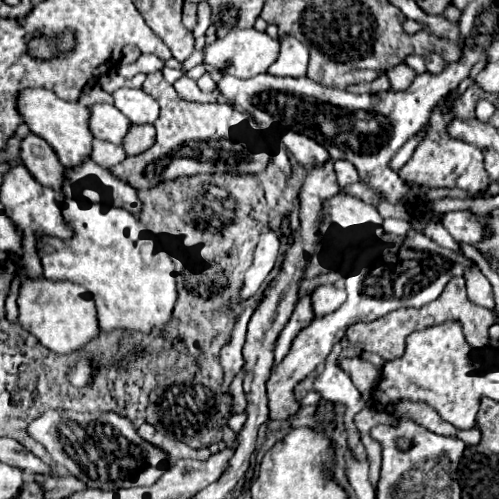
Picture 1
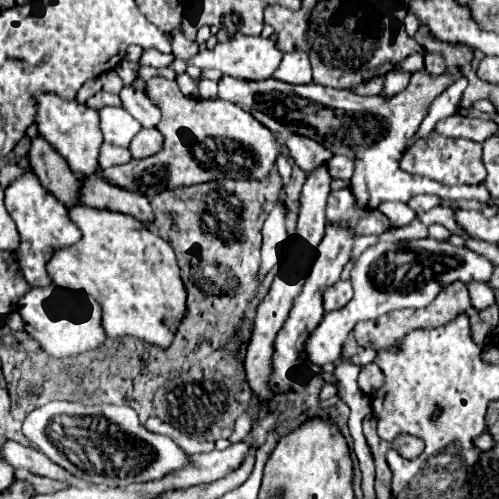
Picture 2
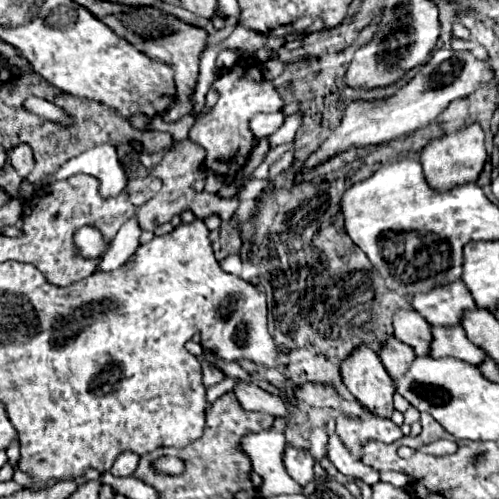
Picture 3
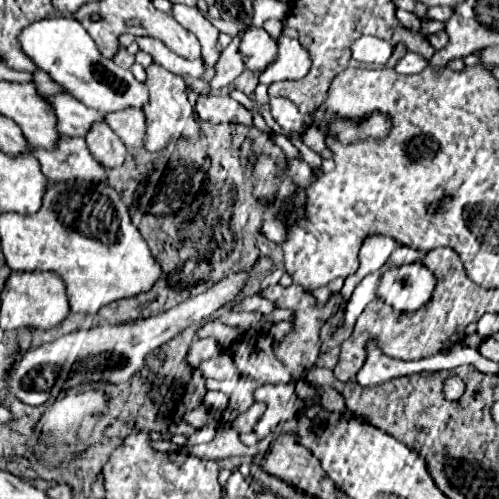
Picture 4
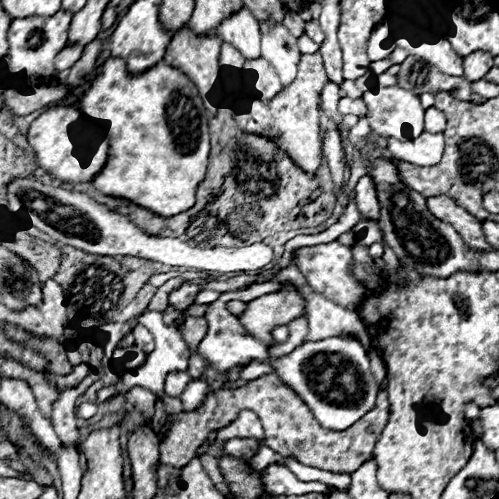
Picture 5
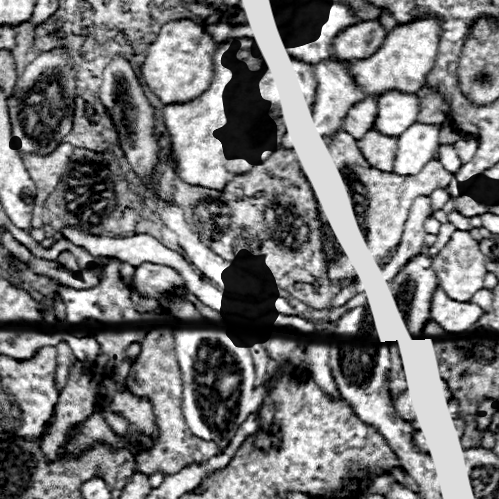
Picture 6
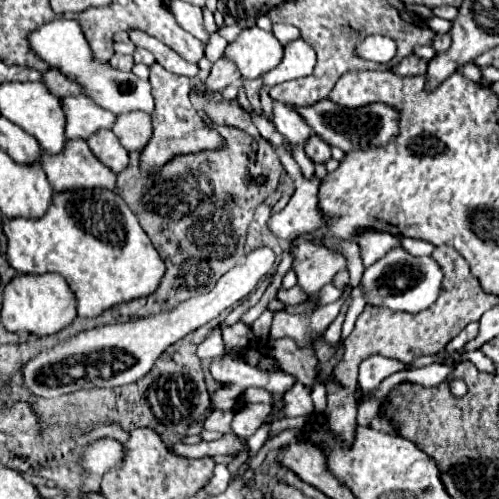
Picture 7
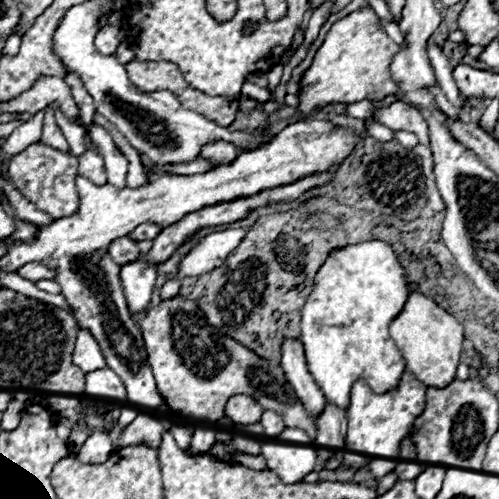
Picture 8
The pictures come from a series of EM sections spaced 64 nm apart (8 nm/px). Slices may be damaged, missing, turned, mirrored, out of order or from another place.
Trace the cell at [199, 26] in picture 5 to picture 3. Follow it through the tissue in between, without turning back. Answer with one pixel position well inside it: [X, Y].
[479, 325]

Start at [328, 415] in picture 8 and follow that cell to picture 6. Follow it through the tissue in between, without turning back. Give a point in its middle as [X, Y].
[360, 40]

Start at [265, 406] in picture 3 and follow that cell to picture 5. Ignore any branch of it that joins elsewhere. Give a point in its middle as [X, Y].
[368, 205]

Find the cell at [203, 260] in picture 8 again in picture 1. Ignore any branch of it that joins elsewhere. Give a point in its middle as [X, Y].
[266, 254]

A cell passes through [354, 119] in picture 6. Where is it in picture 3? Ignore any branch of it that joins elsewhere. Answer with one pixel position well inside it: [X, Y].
[409, 326]

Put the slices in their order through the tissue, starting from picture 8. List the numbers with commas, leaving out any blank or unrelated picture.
8, 2, 1, 6, 5, 7, 4, 3

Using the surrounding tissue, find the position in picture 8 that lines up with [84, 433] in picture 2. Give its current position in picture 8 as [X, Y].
[496, 251]

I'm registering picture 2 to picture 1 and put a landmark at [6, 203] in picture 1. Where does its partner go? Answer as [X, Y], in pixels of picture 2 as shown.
[7, 208]

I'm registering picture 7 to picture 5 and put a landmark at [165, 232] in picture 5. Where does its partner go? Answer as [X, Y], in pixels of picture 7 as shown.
[174, 305]

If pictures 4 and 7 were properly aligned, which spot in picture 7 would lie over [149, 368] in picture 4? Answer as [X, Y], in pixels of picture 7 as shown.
[149, 368]

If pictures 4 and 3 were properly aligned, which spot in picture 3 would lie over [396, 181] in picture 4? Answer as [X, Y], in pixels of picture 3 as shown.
[119, 344]

